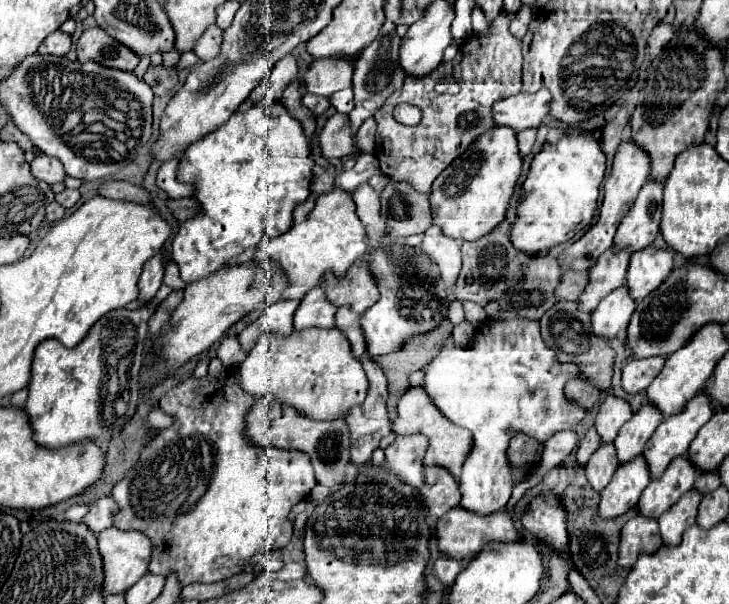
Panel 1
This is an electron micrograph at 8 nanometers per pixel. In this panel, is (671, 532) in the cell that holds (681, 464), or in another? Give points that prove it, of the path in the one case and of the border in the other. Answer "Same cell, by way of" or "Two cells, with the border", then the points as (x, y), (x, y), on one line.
Two cells, with the border (658, 520), (658, 517), (664, 511), (667, 511), (680, 497), (684, 496), (684, 493), (694, 488)

